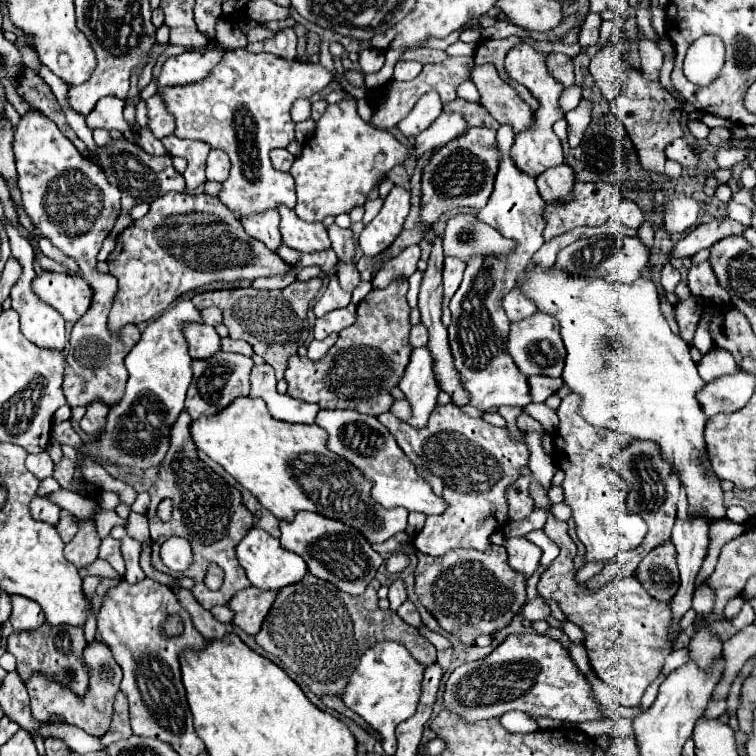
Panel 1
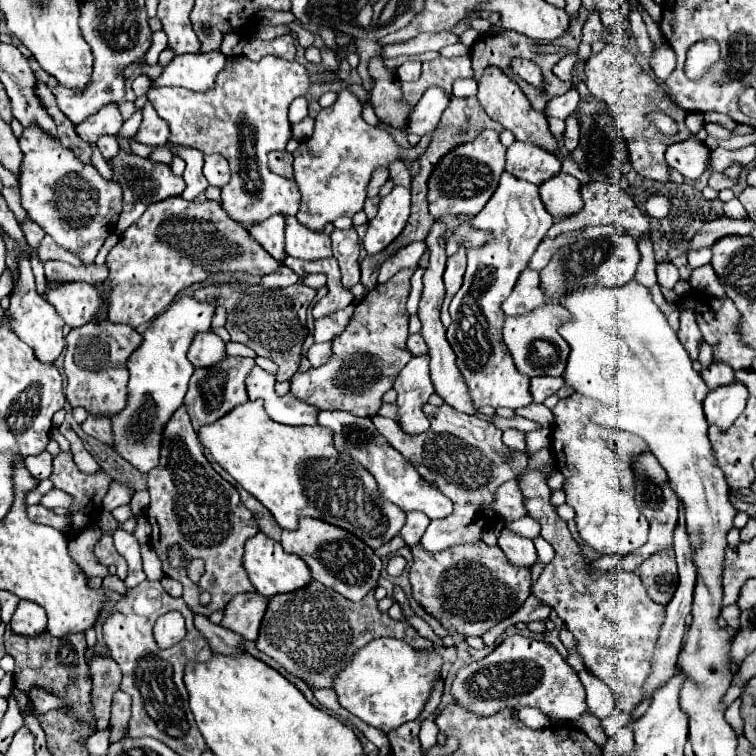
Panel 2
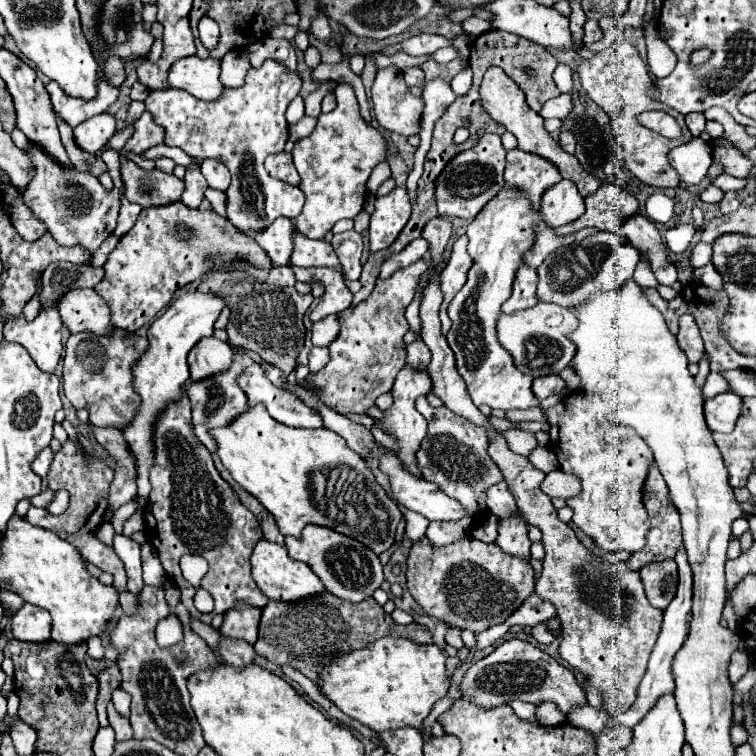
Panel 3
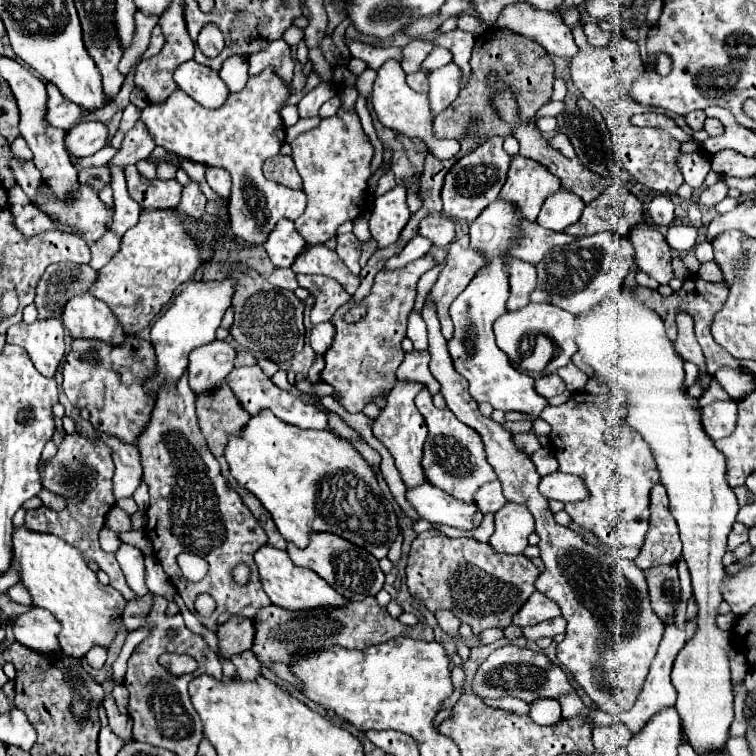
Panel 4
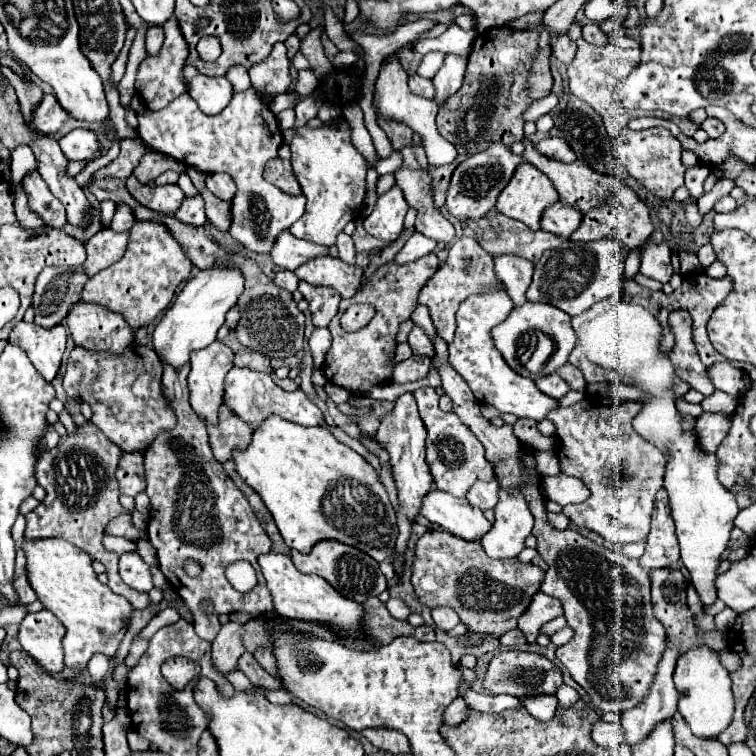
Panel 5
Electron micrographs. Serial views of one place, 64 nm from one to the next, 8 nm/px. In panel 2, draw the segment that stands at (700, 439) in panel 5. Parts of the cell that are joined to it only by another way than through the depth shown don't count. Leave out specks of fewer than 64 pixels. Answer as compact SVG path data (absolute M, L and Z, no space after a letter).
M732 382L728 386L720 386L708 392L704 400L704 414L708 424L718 426L720 430L728 430L734 420L744 412L748 400L748 390L740 382Z

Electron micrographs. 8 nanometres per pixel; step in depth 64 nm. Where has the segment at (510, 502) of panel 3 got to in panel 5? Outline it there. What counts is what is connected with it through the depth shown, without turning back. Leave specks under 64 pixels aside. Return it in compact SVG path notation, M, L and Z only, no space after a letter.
M490 480L490 482L472 484L472 488L466 492L466 500L472 506L478 506L480 510L494 508L498 502L498 482Z

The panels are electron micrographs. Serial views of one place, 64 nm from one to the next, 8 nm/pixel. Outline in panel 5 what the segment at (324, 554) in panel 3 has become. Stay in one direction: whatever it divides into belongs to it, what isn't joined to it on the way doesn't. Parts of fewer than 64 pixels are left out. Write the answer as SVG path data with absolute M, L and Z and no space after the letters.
M322 540L318 542L310 554L300 554L296 550L292 550L292 562L294 566L304 572L304 574L316 574L320 578L324 578L328 584L332 584L332 588L336 588L340 594L344 594L344 598L350 598L354 602L364 604L370 596L378 596L380 592L384 592L386 586L386 578L378 568L378 562L374 558L370 558L368 554L340 544L336 540Z

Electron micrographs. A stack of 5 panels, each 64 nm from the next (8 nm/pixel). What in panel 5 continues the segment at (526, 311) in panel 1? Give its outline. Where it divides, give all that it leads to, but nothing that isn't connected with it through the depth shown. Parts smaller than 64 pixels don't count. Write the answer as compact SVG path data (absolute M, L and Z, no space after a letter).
M494 254L494 264L496 276L506 286L514 306L524 304L526 302L524 294L532 282L534 264L530 260L524 260L522 256L508 256L508 254Z

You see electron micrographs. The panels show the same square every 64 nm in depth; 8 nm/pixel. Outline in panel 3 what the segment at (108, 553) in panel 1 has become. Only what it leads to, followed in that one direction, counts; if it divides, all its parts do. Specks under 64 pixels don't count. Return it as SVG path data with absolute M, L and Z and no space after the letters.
M66 440L60 448L60 452L56 452L52 464L50 464L50 472L46 476L46 484L52 490L68 490L70 494L70 506L64 514L54 516L48 510L44 512L28 512L26 520L34 526L46 528L56 532L60 538L68 540L74 548L80 550L82 558L86 562L92 562L94 566L98 566L104 572L110 572L114 576L114 588L118 592L126 590L126 570L118 558L118 554L111 547L102 544L96 537L96 528L102 524L102 516L108 508L108 486L114 478L114 470L110 468L108 462L102 462L100 458L84 452L84 448L78 442Z

